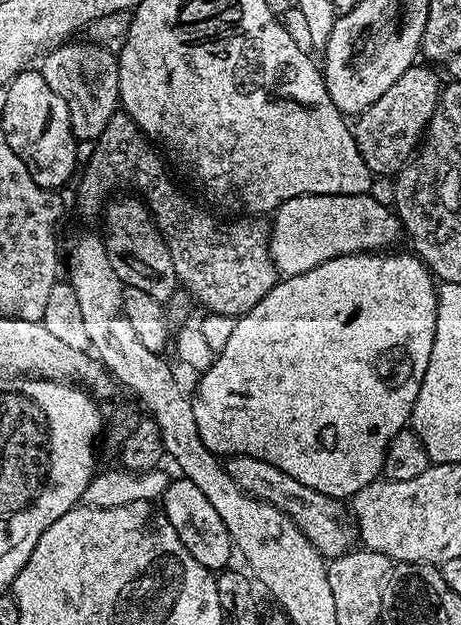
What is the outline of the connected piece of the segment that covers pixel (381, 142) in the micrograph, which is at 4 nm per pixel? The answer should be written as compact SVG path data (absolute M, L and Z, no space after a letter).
M415 66L404 70L404 74L400 74L400 78L396 78L396 82L392 82L392 86L388 86L388 90L384 90L376 102L372 102L372 106L357 113L355 120L358 121L353 121L352 124L354 141L368 170L375 177L393 177L410 163L426 135L426 128L436 110L443 87L443 81L438 81L438 76L432 69Z

